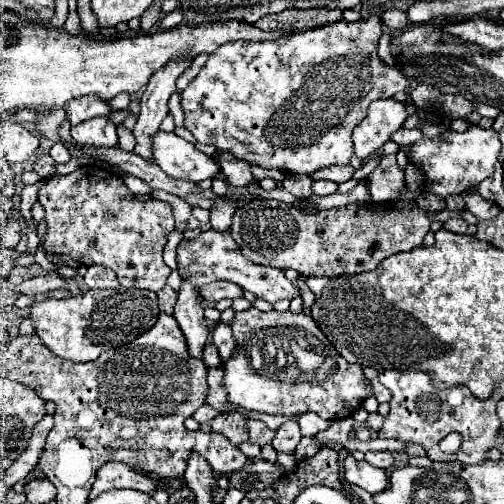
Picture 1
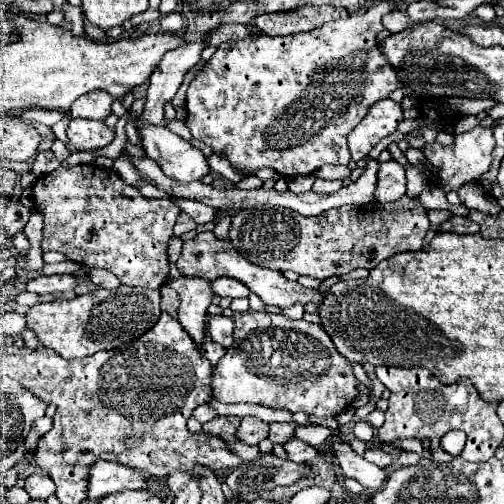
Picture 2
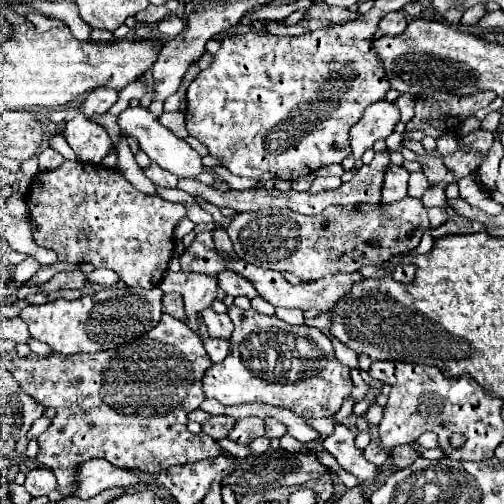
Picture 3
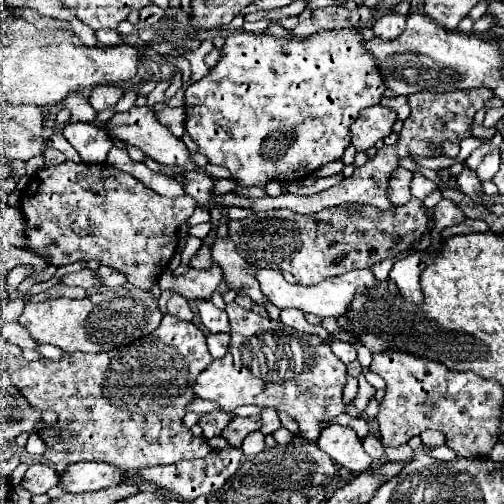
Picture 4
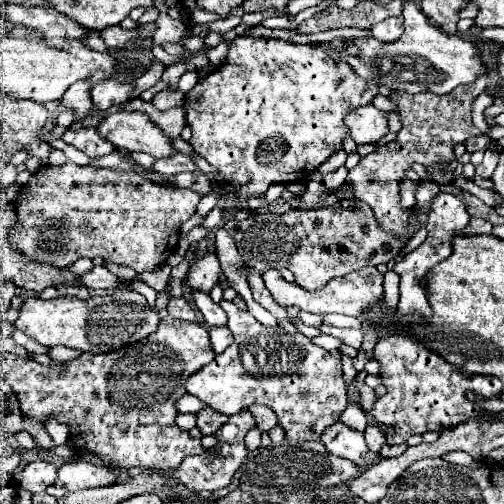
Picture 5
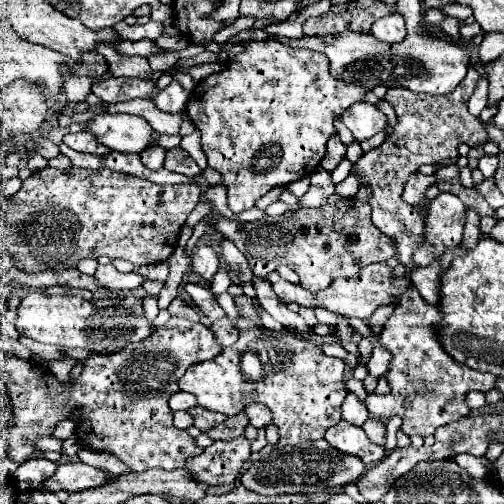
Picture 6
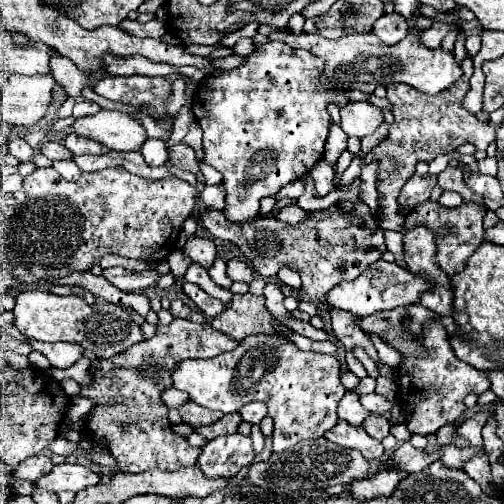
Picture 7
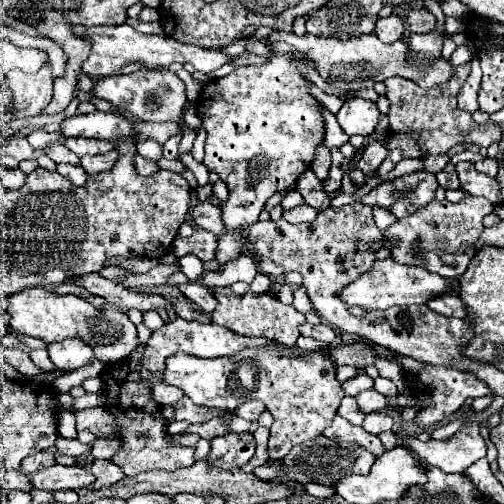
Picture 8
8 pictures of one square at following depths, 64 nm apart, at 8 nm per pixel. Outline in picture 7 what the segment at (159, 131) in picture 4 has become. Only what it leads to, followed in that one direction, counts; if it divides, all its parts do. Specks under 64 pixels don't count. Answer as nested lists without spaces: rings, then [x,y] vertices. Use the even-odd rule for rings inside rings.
[[[100,110],[94,116],[78,118],[74,122],[74,132],[80,136],[98,134],[92,136],[92,140],[98,140],[110,150],[120,152],[138,152],[146,142],[146,130],[134,116],[108,110]]]

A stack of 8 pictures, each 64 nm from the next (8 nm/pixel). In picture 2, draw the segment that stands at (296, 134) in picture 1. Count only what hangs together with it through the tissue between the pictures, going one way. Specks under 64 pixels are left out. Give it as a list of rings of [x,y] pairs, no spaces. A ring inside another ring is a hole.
[[[384,2],[384,4],[372,4],[370,10],[366,10],[362,16],[350,16],[344,20],[334,20],[334,22],[326,22],[324,26],[310,30],[310,32],[300,32],[300,34],[290,34],[290,36],[258,36],[258,38],[244,38],[244,40],[236,40],[232,44],[220,44],[218,50],[214,52],[214,56],[198,70],[198,74],[194,76],[194,80],[188,84],[188,92],[186,92],[186,126],[190,128],[192,136],[198,140],[198,136],[204,136],[202,142],[208,144],[216,154],[226,156],[236,170],[242,170],[246,176],[250,176],[254,170],[258,168],[274,168],[278,174],[286,176],[286,178],[294,178],[294,176],[306,176],[316,172],[320,166],[324,164],[348,164],[350,162],[350,150],[348,150],[348,140],[346,136],[350,134],[350,130],[360,124],[360,120],[366,116],[368,108],[382,100],[388,98],[396,88],[402,86],[398,72],[388,64],[388,60],[384,58],[384,54],[380,52],[378,40],[376,36],[384,30],[382,26],[382,16],[386,12],[390,12],[396,6],[396,2]]]

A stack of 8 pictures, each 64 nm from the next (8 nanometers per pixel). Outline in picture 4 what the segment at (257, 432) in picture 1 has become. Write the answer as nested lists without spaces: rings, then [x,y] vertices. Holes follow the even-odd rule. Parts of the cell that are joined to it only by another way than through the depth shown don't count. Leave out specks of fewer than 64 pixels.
[[[250,416],[250,418],[232,418],[232,422],[224,428],[222,432],[222,438],[228,440],[228,444],[232,446],[242,446],[244,438],[250,434],[250,432],[256,432],[260,430],[262,422],[258,416]]]

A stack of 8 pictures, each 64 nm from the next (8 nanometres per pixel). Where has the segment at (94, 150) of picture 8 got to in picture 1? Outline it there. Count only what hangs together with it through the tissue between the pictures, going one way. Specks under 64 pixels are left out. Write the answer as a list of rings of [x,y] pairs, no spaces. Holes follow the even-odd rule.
[[[108,116],[90,118],[84,124],[72,126],[72,138],[82,146],[116,146],[116,124]]]

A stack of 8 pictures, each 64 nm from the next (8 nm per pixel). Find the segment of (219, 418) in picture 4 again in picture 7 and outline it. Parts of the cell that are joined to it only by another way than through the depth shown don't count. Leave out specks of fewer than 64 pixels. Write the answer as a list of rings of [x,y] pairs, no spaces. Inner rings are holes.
[[[196,402],[184,404],[184,406],[180,408],[180,414],[182,414],[182,418],[186,420],[186,424],[190,424],[190,426],[194,426],[194,428],[214,424],[214,422],[218,422],[218,418],[224,416],[222,412],[208,410],[208,408],[204,408],[204,406],[198,406]]]

